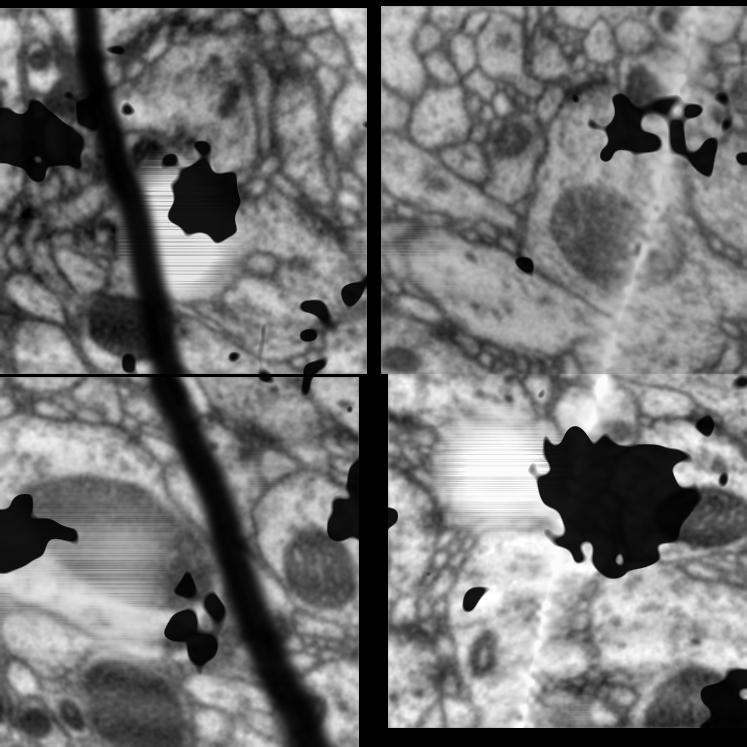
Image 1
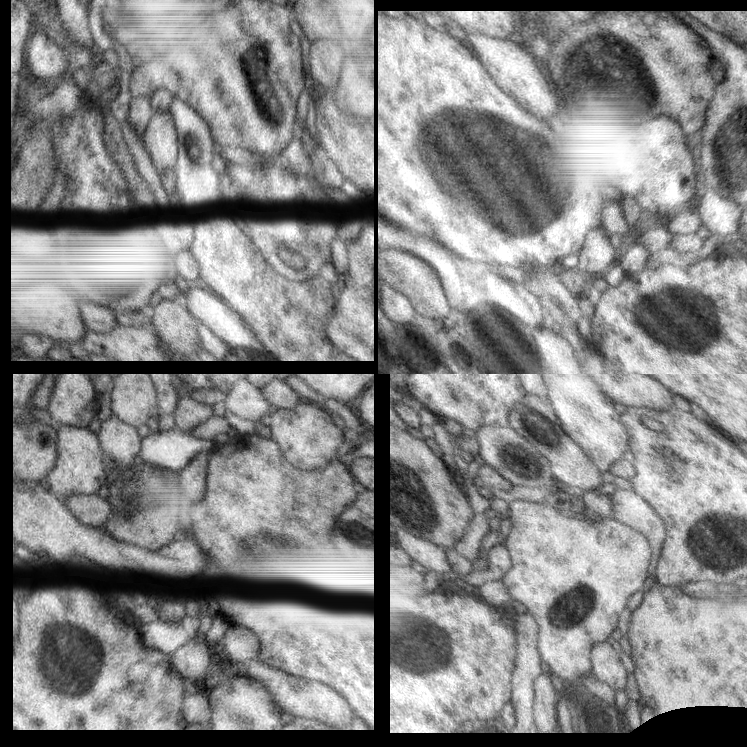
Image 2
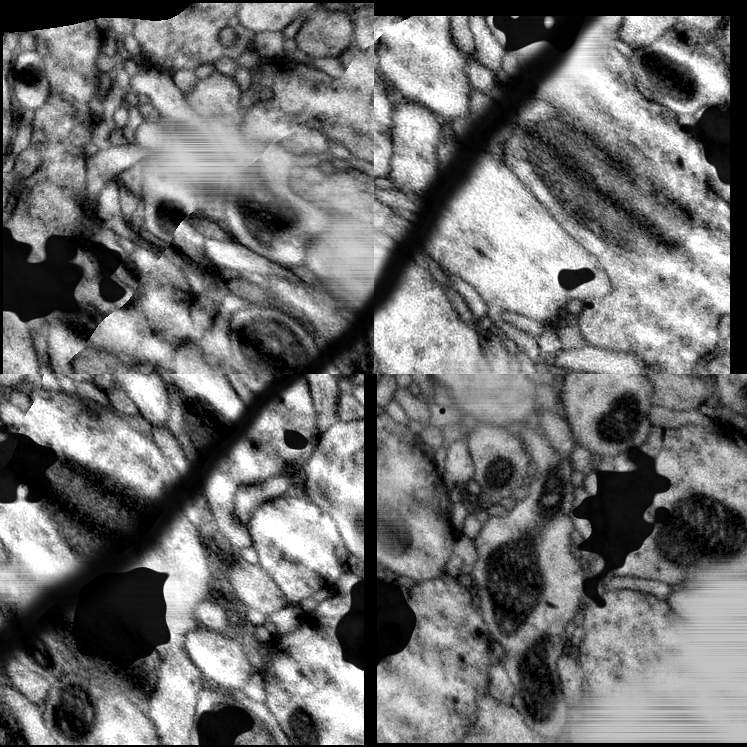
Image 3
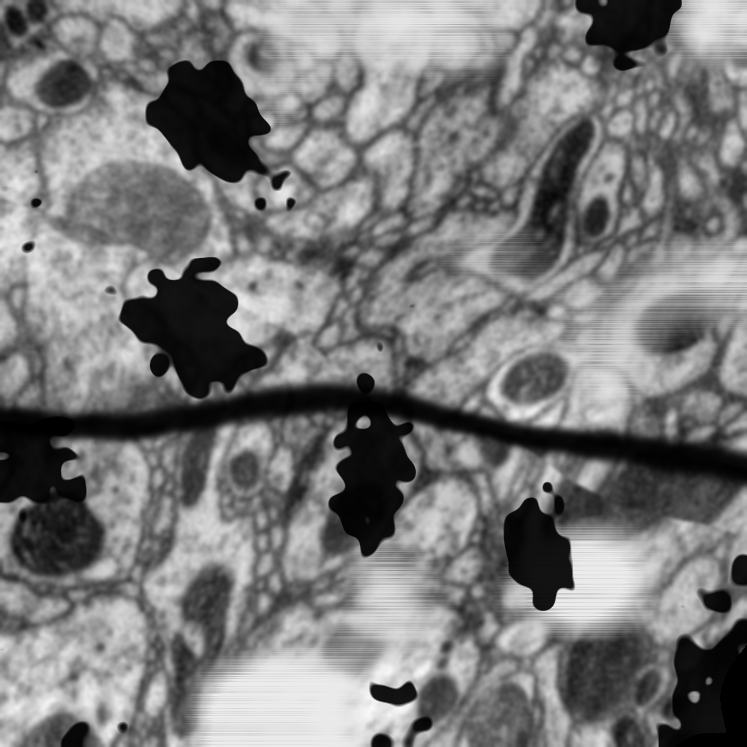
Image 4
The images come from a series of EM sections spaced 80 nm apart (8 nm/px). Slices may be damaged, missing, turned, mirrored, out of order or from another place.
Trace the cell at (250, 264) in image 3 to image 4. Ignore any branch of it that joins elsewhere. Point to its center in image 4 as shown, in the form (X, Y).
(583, 293)

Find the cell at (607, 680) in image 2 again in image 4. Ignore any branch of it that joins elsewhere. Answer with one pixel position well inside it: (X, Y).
(156, 692)

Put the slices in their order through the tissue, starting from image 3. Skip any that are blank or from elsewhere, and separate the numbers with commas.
3, 4, 1, 2

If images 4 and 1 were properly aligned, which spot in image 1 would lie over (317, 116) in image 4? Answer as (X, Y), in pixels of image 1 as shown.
(457, 87)

